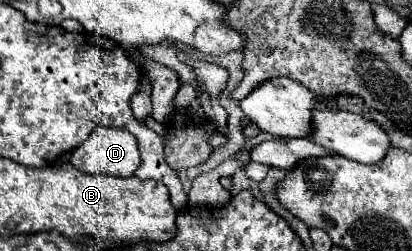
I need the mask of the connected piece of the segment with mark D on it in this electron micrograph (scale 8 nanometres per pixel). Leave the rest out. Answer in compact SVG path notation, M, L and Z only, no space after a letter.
M96 127L92 135L72 151L70 163L88 173L104 173L104 175L118 175L118 177L132 177L134 171L140 167L140 149L138 141L132 133L120 131L120 129L106 129L106 127Z

